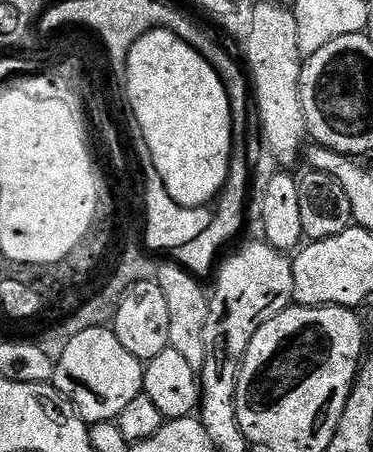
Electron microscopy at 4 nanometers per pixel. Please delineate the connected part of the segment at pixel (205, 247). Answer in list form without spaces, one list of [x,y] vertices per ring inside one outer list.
[[[239,111],[239,123],[231,123],[231,130],[233,132],[231,168],[223,190],[219,192],[217,200],[219,208],[214,208],[212,224],[205,230],[205,233],[198,234],[193,241],[173,252],[174,262],[180,267],[186,267],[196,277],[204,277],[203,275],[207,274],[210,276],[216,270],[217,260],[220,258],[219,250],[222,247],[232,246],[230,243],[243,231],[243,218],[247,215],[247,190],[251,187],[251,171],[247,168],[249,160],[243,156],[243,111]]]

